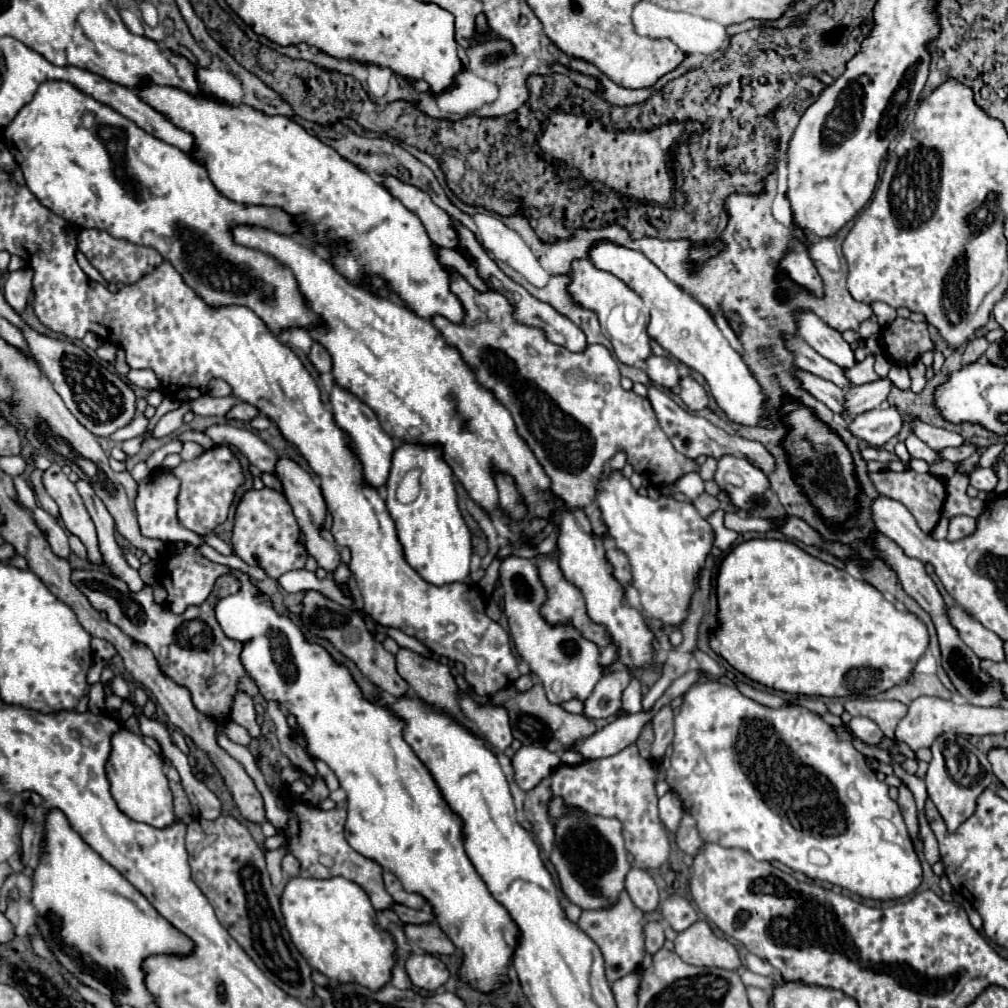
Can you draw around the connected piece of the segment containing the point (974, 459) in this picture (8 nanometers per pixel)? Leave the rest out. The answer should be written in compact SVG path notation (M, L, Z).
M985 447L977 449L977 453L973 453L969 459L963 459L963 461L955 463L957 471L959 471L959 473L965 473L965 475L971 475L971 473L979 467L979 459L981 459L981 455L983 455L983 453L985 453Z

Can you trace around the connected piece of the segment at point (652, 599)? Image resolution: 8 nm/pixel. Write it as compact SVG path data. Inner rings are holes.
M609 473L601 479L595 501L615 545L629 557L633 587L641 595L643 611L667 627L679 627L689 615L691 597L699 587L701 569L713 547L711 525L691 503L675 501L671 495L657 501L639 495L621 473Z

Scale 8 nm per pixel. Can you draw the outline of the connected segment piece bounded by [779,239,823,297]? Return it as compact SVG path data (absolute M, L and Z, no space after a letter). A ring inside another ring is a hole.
M793 239L793 247L785 253L785 257L779 263L779 269L789 275L799 287L805 287L817 297L823 297L823 283L821 277L817 275L817 269L807 253L807 247Z

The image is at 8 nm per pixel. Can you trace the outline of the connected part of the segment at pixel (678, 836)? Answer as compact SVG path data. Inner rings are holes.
M685 813L681 817L679 829L675 833L675 841L677 841L677 847L687 855L695 855L701 849L703 839L699 837L699 831L695 827L695 819L691 819L691 815Z

